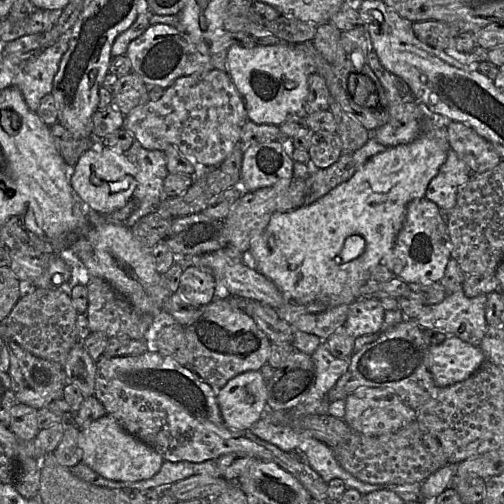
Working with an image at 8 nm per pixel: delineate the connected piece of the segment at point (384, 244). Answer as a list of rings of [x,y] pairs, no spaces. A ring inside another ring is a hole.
[[[439,115],[429,116],[431,126],[412,142],[387,147],[374,155],[349,180],[336,186],[316,202],[291,211],[274,213],[249,253],[242,253],[243,260],[271,280],[283,293],[287,303],[304,305],[323,300],[331,304],[352,304],[358,298],[361,286],[368,281],[371,270],[382,263],[393,248],[403,225],[407,205],[412,200],[425,196],[429,183],[447,158],[450,146],[446,126],[450,121]],[[355,235],[363,237],[365,249],[357,258],[343,262],[343,245],[348,237]]]

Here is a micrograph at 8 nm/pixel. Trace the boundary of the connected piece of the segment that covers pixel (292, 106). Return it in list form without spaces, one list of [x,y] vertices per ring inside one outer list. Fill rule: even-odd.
[[[281,42],[251,48],[232,46],[227,52],[228,74],[242,96],[247,117],[256,124],[280,126],[290,116],[303,114],[308,78],[315,72],[312,60],[295,44]]]

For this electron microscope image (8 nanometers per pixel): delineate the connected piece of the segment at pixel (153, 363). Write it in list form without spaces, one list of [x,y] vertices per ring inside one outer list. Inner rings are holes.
[[[148,341],[148,350],[141,355],[102,356],[98,359],[94,395],[104,406],[107,415],[112,416],[127,433],[154,449],[164,460],[200,463],[216,460],[225,454],[246,454],[257,460],[275,463],[289,472],[308,490],[313,500],[329,501],[328,483],[306,462],[259,439],[250,429],[232,430],[228,428],[221,416],[216,389],[204,382],[190,367],[181,366],[173,359],[155,351],[153,341]]]

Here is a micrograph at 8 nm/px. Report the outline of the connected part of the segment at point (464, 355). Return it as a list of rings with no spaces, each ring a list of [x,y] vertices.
[[[447,336],[439,345],[430,345],[428,368],[437,387],[446,387],[470,377],[485,361],[479,346]]]

